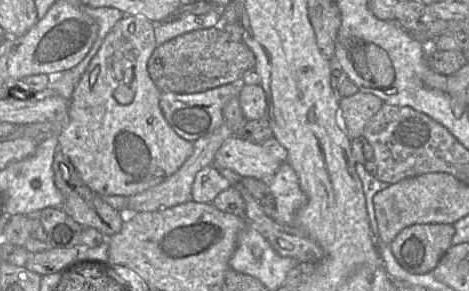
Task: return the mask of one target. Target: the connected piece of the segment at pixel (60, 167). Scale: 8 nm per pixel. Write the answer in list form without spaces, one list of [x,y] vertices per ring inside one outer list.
[[[62,151],[55,152],[53,161],[54,182],[64,196],[62,209],[84,228],[95,228],[105,237],[118,233],[123,225],[125,214],[120,212],[101,199],[101,196],[92,191],[81,179],[78,171]]]

